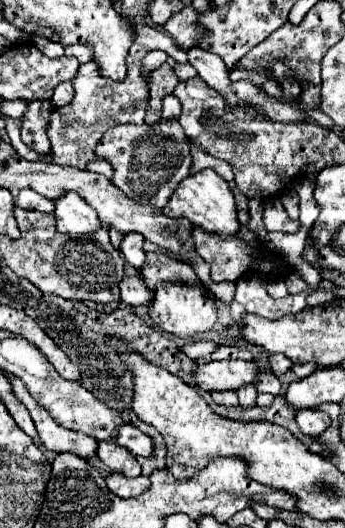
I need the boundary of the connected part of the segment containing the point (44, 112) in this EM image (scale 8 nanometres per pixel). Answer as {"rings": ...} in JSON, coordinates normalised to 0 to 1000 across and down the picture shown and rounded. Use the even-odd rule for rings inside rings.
{"rings":[[[96,191],[96,195],[84,195],[72,218],[61,222],[61,263],[67,263],[67,271],[119,294],[148,286],[148,271],[136,259],[148,210],[154,210],[148,191]]]}

